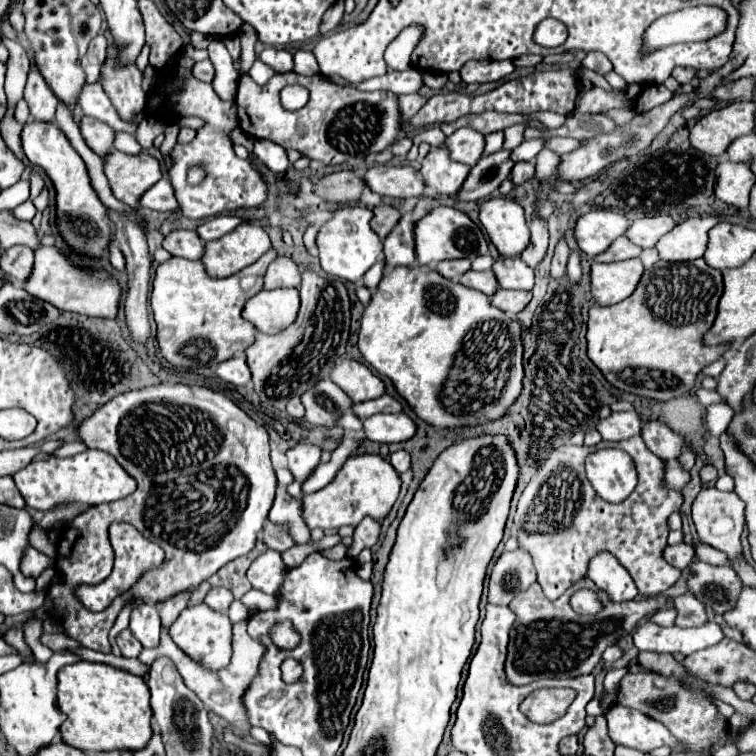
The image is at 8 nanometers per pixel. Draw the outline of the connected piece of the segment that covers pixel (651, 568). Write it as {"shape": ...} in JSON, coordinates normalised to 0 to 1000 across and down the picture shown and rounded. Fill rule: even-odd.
{"shape":[[[847,577],[791,587],[791,593],[799,590],[820,593],[833,598],[839,606],[844,643],[825,664],[807,667],[786,651],[772,624],[772,606],[788,593],[757,587],[743,587],[725,601],[685,661],[680,680],[680,696],[688,698],[685,717],[688,725],[704,735],[712,757],[712,772],[725,794],[735,794],[738,783],[749,783],[762,765],[770,765],[775,759],[778,741],[791,728],[807,728],[823,743],[849,788],[870,788],[899,765],[899,754],[892,754],[881,741],[876,741],[876,728],[881,725],[884,712],[881,688],[889,677],[897,677],[902,667],[899,651],[886,651],[876,643],[878,611],[854,593]],[[690,698],[717,701],[696,704]]]}

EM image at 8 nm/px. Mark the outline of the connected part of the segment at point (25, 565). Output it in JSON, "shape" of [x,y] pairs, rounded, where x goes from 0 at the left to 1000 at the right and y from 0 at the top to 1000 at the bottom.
{"shape":[[[40,725],[40,728],[34,728],[34,733],[32,733],[32,738],[29,738],[26,754],[29,754],[29,759],[34,759],[34,762],[50,765],[61,751],[71,751],[71,746],[74,746],[71,738],[50,730],[48,725]]]}

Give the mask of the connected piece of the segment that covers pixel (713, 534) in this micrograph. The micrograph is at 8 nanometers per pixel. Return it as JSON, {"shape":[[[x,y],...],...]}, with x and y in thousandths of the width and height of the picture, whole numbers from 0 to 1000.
{"shape":[[[931,646],[915,664],[915,688],[923,704],[923,712],[955,730],[963,733],[963,738],[976,738],[976,733],[981,733],[981,722],[979,722],[979,706],[984,701],[984,664],[976,659],[976,653],[971,651],[952,651],[947,646]]]}

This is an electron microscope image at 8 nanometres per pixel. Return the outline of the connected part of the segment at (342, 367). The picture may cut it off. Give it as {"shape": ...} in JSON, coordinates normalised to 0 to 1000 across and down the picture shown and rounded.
{"shape":[[[471,476],[447,479],[437,500],[466,526],[466,532],[481,532],[508,521],[508,505],[487,484]]]}

